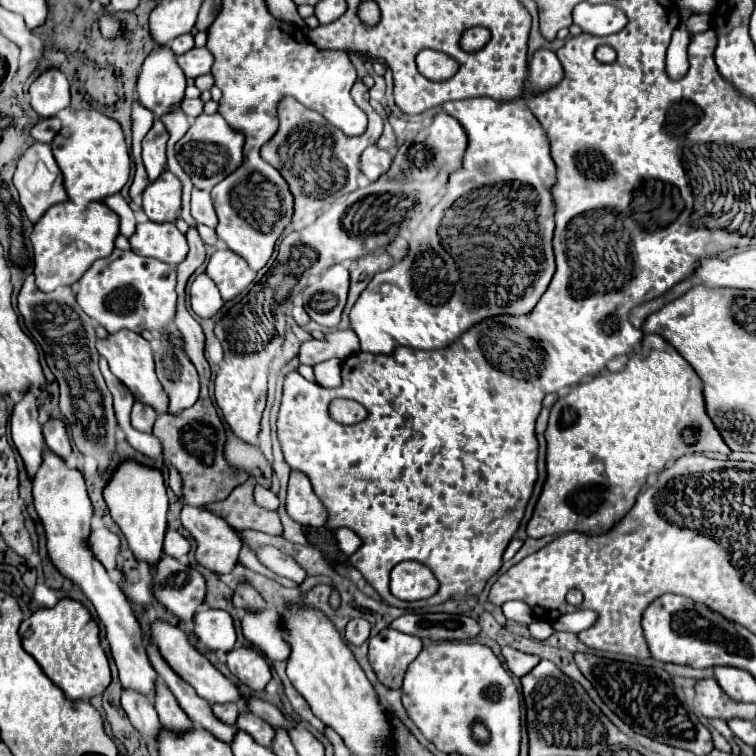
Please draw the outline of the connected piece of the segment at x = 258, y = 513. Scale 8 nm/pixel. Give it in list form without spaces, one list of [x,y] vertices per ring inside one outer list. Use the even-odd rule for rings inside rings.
[[[253,481],[243,483],[241,487],[233,489],[233,493],[227,499],[217,501],[217,503],[209,503],[207,507],[215,515],[223,517],[237,531],[257,529],[257,531],[263,531],[263,533],[269,533],[269,535],[281,535],[283,533],[279,513],[255,505]]]

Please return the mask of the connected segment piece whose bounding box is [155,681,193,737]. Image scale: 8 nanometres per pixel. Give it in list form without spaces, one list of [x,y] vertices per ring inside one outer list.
[[[157,681],[155,691],[155,709],[159,713],[159,719],[167,731],[181,737],[193,729],[193,723],[187,719],[187,715],[181,711],[179,703],[171,695],[171,691],[165,687],[163,681]]]

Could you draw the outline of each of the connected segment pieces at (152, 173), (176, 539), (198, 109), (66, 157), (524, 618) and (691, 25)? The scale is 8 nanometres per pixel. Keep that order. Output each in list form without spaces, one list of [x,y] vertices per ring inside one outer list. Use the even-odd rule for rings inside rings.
[[[155,119],[153,127],[149,129],[149,133],[143,139],[143,163],[149,175],[149,181],[155,181],[161,171],[165,169],[165,143],[169,139],[169,133],[165,129],[165,125]]]
[[[167,529],[165,539],[163,539],[163,553],[165,555],[181,559],[181,557],[185,557],[189,553],[189,549],[191,549],[191,545],[189,545],[189,541],[183,535],[179,535],[173,529]]]
[[[183,99],[181,107],[183,107],[183,111],[187,113],[189,119],[195,119],[197,115],[203,113],[203,101],[201,99]]]
[[[93,109],[77,111],[77,119],[55,135],[51,149],[63,173],[63,179],[65,179],[63,183],[65,183],[69,201],[73,201],[79,207],[85,207],[91,201],[103,201],[105,197],[119,193],[129,179],[131,159],[127,153],[121,125],[115,119],[103,113],[97,113]]]
[[[507,601],[503,605],[503,613],[505,613],[507,619],[523,623],[523,625],[529,625],[533,621],[533,615],[531,615],[529,607],[523,601]]]
[[[691,15],[687,21],[685,21],[685,27],[687,27],[687,31],[691,33],[691,35],[695,35],[695,33],[703,33],[703,31],[707,31],[709,27],[711,27],[711,15]]]

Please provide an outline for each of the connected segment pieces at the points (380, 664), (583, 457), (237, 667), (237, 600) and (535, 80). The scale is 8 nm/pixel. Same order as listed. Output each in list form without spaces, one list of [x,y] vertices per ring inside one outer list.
[[[383,629],[377,637],[369,639],[369,663],[377,675],[377,679],[389,687],[389,689],[401,689],[405,671],[409,667],[409,663],[419,655],[419,651],[423,649],[423,641],[415,635],[409,633],[399,633],[395,629]]]
[[[645,335],[641,351],[635,355],[617,355],[597,375],[588,375],[577,385],[564,387],[551,407],[547,441],[547,479],[525,527],[529,537],[545,537],[557,533],[579,531],[587,535],[603,535],[613,529],[635,505],[647,475],[659,473],[669,459],[681,455],[715,451],[729,455],[719,431],[707,419],[703,407],[703,389],[693,367],[659,335]]]
[[[241,647],[227,653],[227,667],[239,679],[239,683],[247,685],[253,691],[263,691],[271,681],[271,669],[265,657],[253,647]]]
[[[241,581],[241,583],[237,585],[235,593],[233,593],[233,605],[235,605],[237,609],[241,609],[241,607],[263,609],[263,607],[265,607],[265,601],[263,601],[263,597],[259,595],[259,591],[257,591],[253,585],[249,585],[247,581]]]
[[[539,49],[529,61],[527,71],[527,87],[531,93],[539,95],[555,85],[559,85],[563,79],[563,67],[557,59],[557,55],[549,49]]]

